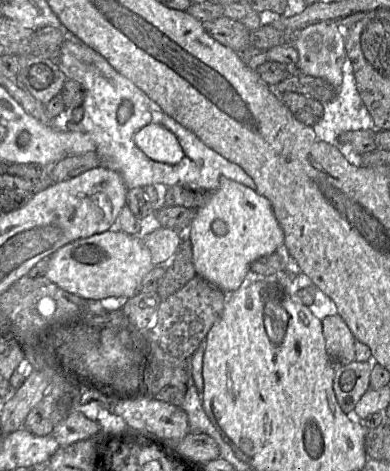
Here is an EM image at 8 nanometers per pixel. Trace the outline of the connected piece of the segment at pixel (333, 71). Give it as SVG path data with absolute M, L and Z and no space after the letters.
M320 22L301 29L293 47L298 52L296 65L302 74L324 79L335 89L340 87L346 52L336 25Z

